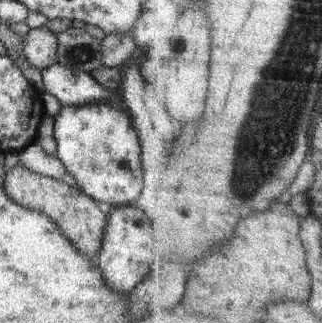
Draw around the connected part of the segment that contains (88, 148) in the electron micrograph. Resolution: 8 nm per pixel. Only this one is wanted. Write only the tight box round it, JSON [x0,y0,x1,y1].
[54,102,144,206]

